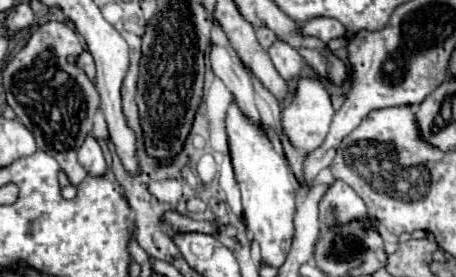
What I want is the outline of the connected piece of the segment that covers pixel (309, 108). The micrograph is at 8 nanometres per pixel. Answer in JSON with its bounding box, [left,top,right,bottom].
[283,78,335,154]

